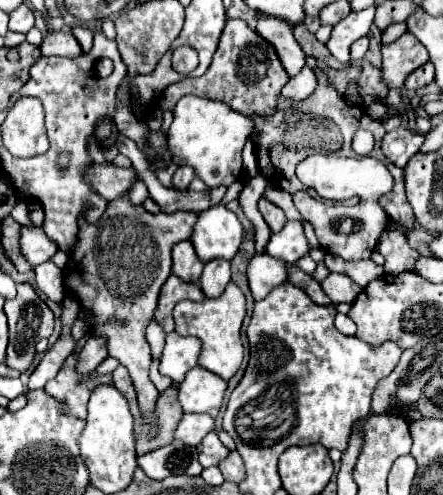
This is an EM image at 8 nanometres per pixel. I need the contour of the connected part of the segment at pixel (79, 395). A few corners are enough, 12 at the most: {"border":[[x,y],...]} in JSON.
{"border":[[75,356],[45,384],[45,392],[67,404],[75,418],[87,416],[87,400],[95,386],[111,376],[79,384]]}

